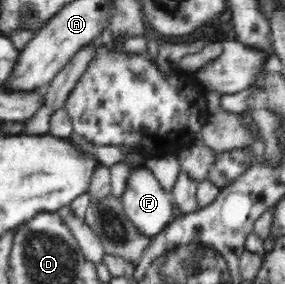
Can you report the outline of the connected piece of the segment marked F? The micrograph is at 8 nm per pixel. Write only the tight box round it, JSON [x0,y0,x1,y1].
[120,165,174,237]

